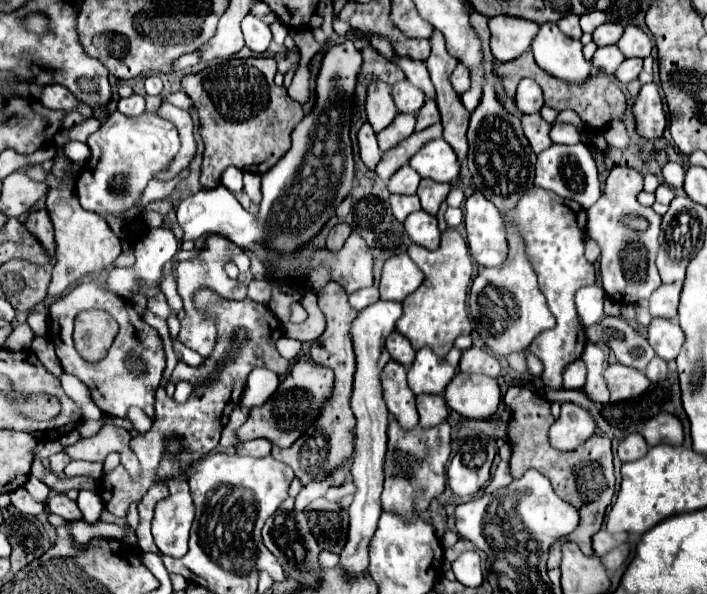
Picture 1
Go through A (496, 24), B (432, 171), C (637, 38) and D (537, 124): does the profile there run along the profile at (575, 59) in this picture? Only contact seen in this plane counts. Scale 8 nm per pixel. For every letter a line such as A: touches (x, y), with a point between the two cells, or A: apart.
A: touches (534, 37)
B: apart
C: apart
D: apart

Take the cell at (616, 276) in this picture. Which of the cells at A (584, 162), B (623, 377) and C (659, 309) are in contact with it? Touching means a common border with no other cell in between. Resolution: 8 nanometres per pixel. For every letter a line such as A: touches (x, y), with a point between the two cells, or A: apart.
A: touches (597, 200)
B: apart
C: touches (654, 289)

